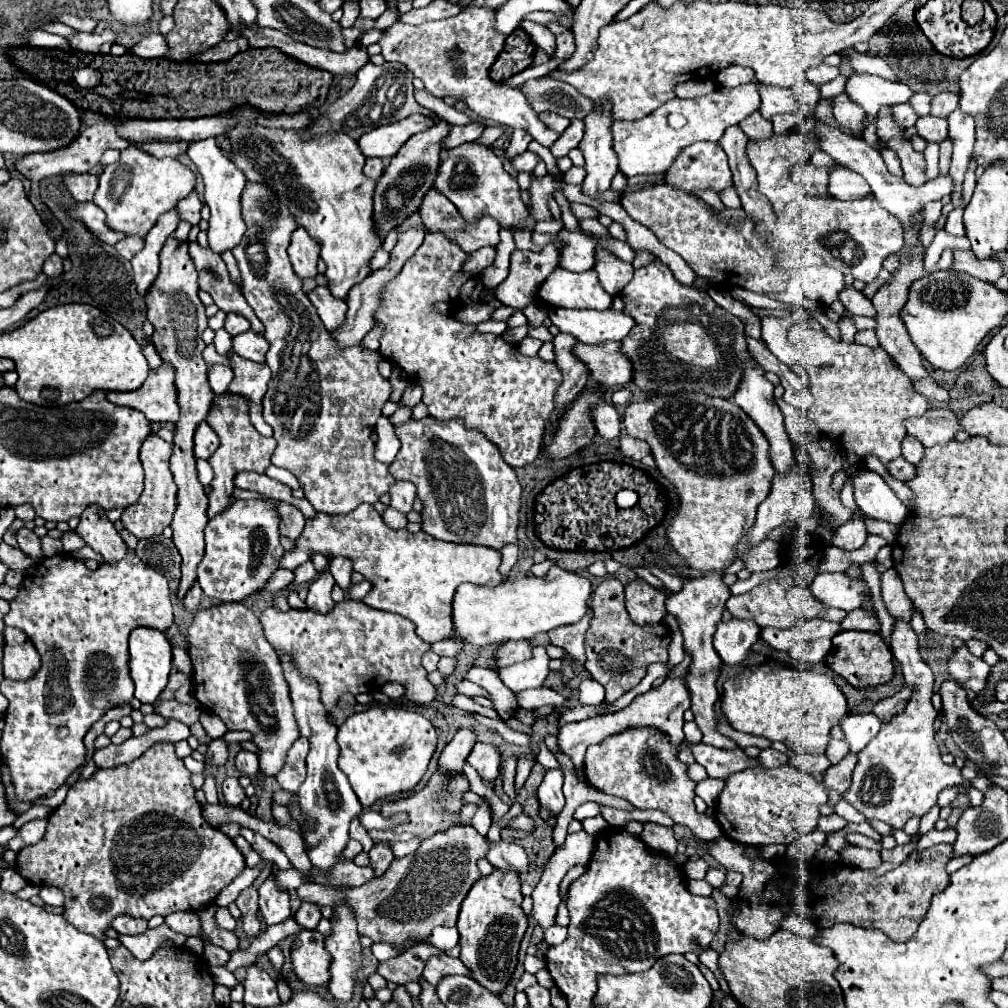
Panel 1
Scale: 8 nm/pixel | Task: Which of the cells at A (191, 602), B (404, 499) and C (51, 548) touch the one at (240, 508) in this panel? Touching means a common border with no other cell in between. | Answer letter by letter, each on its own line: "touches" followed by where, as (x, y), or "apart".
A: touches (200, 587)
B: apart
C: apart

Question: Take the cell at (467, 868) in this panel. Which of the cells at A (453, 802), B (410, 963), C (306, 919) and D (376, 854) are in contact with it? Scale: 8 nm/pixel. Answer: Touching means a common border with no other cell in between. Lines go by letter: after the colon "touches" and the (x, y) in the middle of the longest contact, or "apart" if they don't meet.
A: touches (437, 831)
B: touches (414, 944)
C: touches (309, 902)
D: touches (386, 870)

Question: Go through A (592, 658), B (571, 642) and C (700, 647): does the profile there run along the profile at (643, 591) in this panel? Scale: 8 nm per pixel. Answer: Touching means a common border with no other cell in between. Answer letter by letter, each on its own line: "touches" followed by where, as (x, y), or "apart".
A: touches (629, 615)
B: apart
C: touches (664, 604)

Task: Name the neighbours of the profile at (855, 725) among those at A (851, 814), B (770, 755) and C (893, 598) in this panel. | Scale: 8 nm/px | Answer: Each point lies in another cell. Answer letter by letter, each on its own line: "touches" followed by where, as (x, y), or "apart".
A: apart
B: apart
C: apart

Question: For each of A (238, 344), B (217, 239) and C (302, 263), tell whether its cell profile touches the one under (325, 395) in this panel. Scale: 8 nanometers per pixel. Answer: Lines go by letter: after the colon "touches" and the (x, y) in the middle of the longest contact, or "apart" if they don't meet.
A: touches (268, 347)
B: touches (242, 216)
C: touches (289, 256)

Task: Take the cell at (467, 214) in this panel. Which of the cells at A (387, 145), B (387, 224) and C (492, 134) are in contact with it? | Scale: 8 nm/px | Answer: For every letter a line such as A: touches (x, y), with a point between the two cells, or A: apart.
A: apart
B: touches (438, 169)
C: touches (482, 144)

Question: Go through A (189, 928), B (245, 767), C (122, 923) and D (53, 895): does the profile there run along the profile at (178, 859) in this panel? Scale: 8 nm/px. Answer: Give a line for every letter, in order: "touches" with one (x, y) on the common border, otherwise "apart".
A: touches (181, 910)
B: apart
C: touches (129, 916)
D: touches (57, 888)

